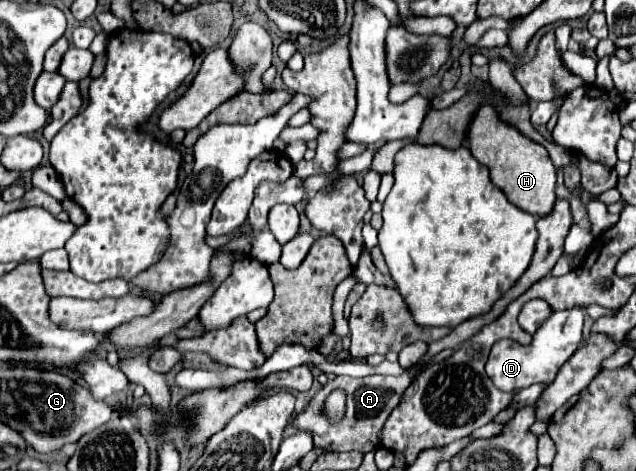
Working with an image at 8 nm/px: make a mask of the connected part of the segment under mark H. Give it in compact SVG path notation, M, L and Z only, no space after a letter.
M482 104L474 112L470 130L466 130L464 144L478 162L490 168L492 182L500 190L504 190L512 204L534 216L544 216L552 210L556 200L556 166L552 164L542 144L532 142L518 128L506 126L506 122L498 118L498 110L494 110L494 104Z

